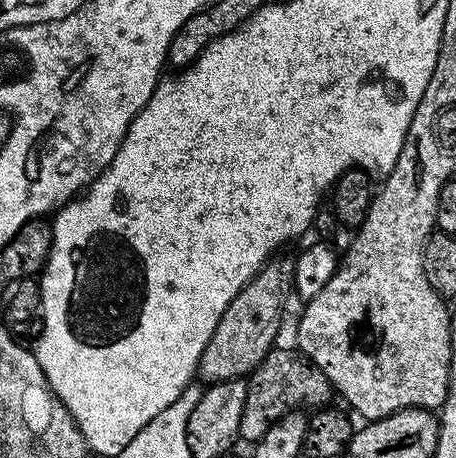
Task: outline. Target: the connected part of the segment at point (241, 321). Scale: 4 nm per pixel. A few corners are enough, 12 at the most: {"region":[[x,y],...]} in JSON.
{"region":[[293,260],[265,263],[224,308],[198,375],[244,379],[273,350]]}

